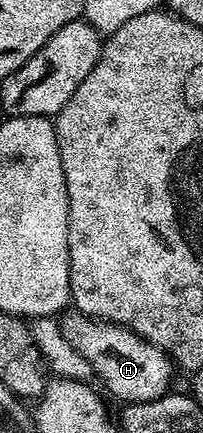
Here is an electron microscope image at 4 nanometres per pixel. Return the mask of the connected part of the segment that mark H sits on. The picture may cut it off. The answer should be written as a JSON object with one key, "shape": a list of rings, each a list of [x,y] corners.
{"shape":[[[80,312],[72,313],[64,315],[60,323],[61,331],[65,333],[72,346],[90,362],[93,374],[97,378],[101,377],[102,384],[121,401],[121,404],[155,400],[170,393],[169,381],[173,378],[175,363],[158,346],[120,326],[102,324]]]}

